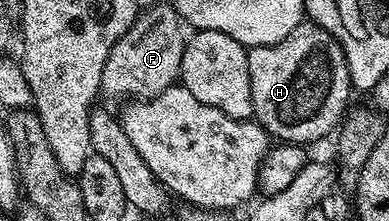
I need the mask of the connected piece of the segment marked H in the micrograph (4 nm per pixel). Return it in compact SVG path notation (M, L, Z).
M303 21L283 41L270 47L250 47L248 53L253 119L260 123L262 129L269 132L274 140L310 145L309 143L315 142L316 139L323 138L329 130L332 132L342 122L350 106L348 103L351 84L345 54L331 33L327 33L312 21Z

